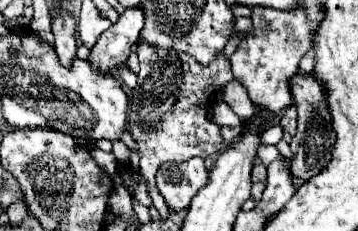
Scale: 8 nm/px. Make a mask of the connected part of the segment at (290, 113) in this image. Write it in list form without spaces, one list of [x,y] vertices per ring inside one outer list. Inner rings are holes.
[[[289,106],[289,108],[281,114],[279,126],[283,128],[283,132],[289,132],[291,136],[295,136],[295,132],[297,132],[297,110],[295,110],[295,106]]]

